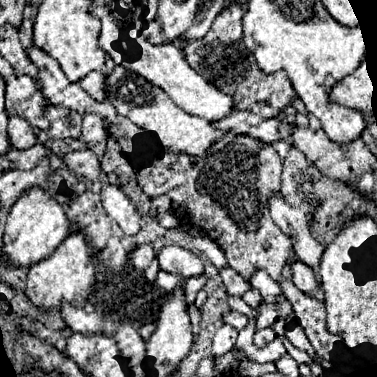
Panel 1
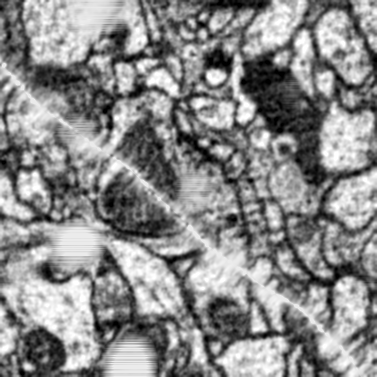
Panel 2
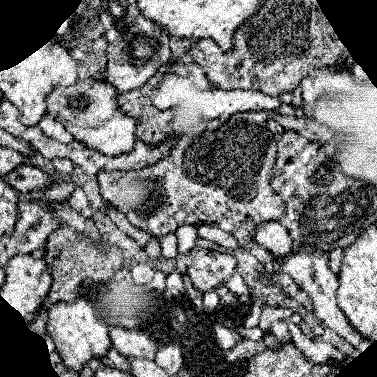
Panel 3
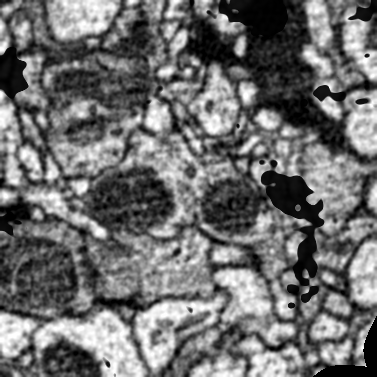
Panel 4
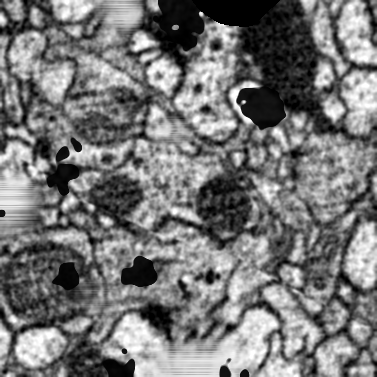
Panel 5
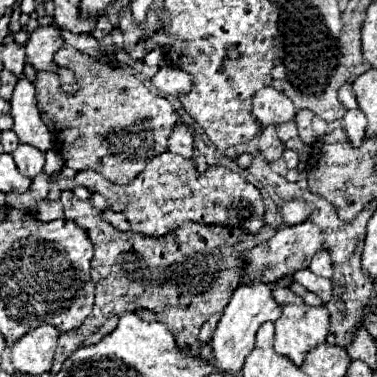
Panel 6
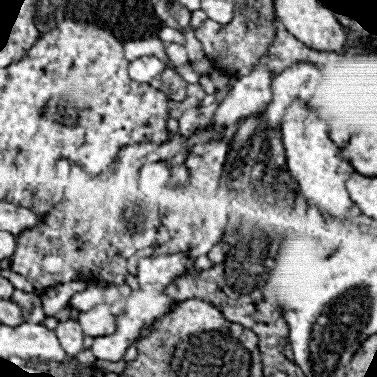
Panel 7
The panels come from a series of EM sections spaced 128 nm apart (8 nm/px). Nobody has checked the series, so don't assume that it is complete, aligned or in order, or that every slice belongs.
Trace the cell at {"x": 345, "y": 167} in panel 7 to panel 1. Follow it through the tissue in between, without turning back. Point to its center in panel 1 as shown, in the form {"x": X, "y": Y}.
{"x": 63, "y": 25}

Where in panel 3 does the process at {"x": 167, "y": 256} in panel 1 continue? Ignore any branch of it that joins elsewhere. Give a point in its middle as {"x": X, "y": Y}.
{"x": 208, "y": 269}

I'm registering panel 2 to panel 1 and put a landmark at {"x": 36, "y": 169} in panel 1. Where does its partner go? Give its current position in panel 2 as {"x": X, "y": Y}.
{"x": 318, "y": 257}

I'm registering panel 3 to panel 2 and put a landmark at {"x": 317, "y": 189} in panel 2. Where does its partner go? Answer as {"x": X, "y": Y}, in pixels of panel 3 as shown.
{"x": 74, "y": 258}

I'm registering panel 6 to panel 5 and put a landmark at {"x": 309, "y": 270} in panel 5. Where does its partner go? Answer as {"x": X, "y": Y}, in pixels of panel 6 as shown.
{"x": 321, "y": 275}

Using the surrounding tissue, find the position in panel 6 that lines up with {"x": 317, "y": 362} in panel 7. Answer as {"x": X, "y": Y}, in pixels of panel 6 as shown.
{"x": 89, "y": 376}

